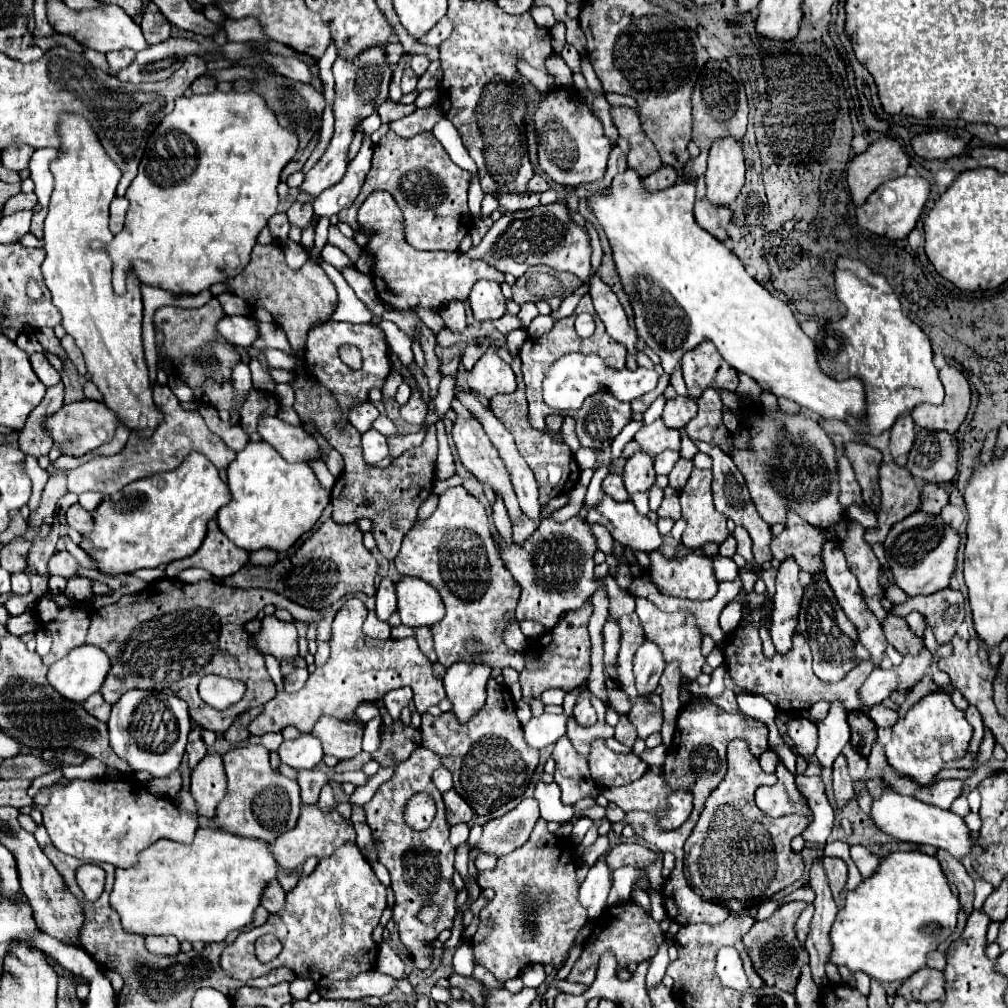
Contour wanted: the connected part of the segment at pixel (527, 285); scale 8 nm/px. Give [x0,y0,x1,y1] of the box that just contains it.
[513,267,583,307]

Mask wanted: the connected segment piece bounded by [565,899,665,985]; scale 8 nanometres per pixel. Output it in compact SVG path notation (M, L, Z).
M629 899L627 903L621 905L613 905L607 907L601 917L595 919L593 923L593 933L589 935L589 939L583 945L583 951L579 955L579 959L575 961L573 969L569 971L569 975L565 977L565 981L579 981L585 985L591 985L595 981L595 971L597 971L597 963L599 957L603 955L603 951L613 949L617 963L619 965L627 965L627 963L641 963L651 959L657 953L657 947L663 943L665 935L661 933L659 923L655 923L651 919L649 913L643 911L641 905L637 905L633 899Z

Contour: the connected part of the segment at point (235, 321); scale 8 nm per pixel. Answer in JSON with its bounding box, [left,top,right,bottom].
[217,315,259,347]

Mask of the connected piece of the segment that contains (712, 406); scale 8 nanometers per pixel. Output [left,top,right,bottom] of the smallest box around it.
[685,389,731,453]

